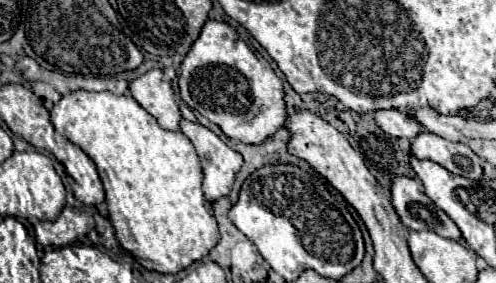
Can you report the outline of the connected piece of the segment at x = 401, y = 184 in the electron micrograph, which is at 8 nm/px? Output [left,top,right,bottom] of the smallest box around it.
[391,175,461,241]

